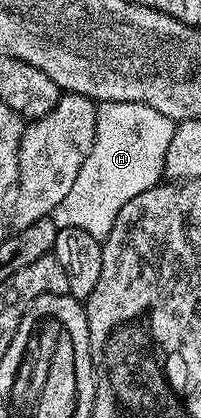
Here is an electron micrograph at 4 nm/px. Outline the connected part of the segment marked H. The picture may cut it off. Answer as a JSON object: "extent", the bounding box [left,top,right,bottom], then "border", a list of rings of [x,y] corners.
{"extent":[50,102,177,237],"border":[[[99,102],[94,147],[90,147],[90,155],[86,155],[74,187],[70,187],[66,199],[50,214],[56,228],[79,227],[89,235],[108,237],[114,219],[118,219],[118,211],[122,211],[134,195],[142,195],[142,191],[161,184],[166,151],[170,139],[174,139],[176,126],[177,122],[162,115],[162,111],[154,111],[154,107],[142,103]]]}

